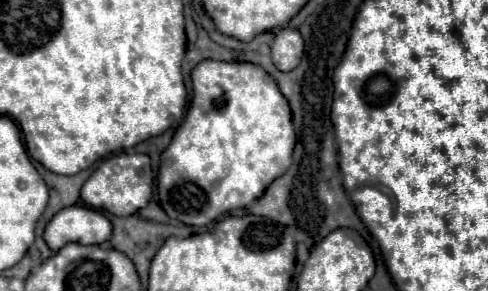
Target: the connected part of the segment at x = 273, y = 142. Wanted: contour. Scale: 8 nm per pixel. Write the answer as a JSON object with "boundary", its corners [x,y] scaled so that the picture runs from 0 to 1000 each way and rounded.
{"boundary":[[[414,206],[393,241],[393,357],[352,488],[332,522],[324,591],[324,680],[336,729],[385,777],[422,777],[447,742],[504,715],[541,667],[549,632],[574,612],[598,564],[607,460],[590,344],[570,309],[566,275],[529,220]]]}

